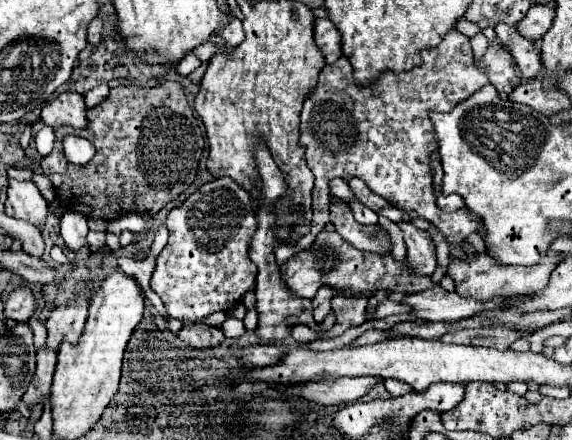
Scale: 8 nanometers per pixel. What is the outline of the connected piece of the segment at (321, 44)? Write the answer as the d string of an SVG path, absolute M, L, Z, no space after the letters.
M316 19L314 23L314 41L322 51L326 63L334 63L342 55L340 47L340 31L334 27L330 19Z

